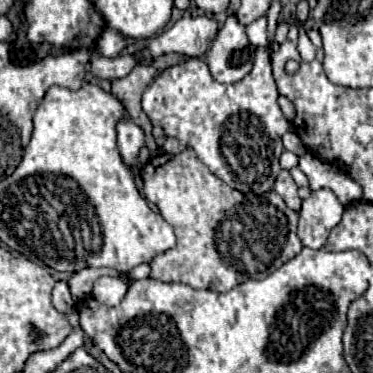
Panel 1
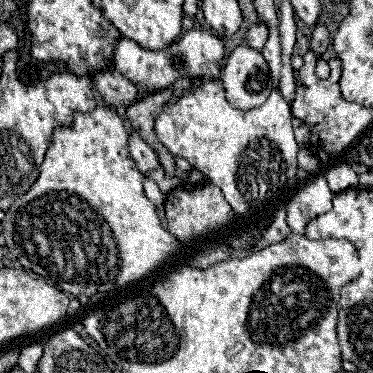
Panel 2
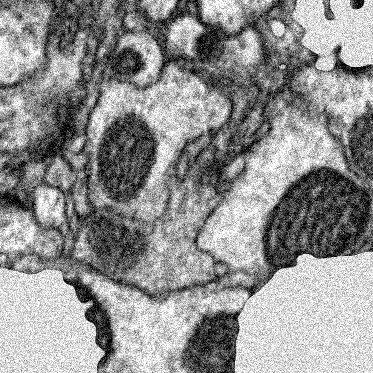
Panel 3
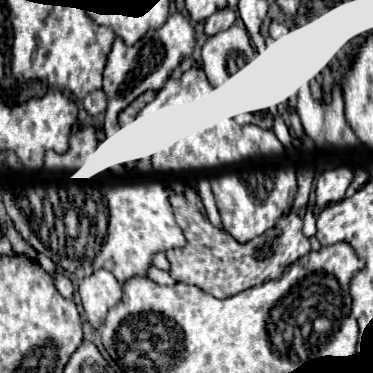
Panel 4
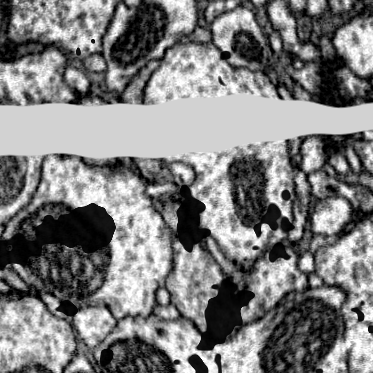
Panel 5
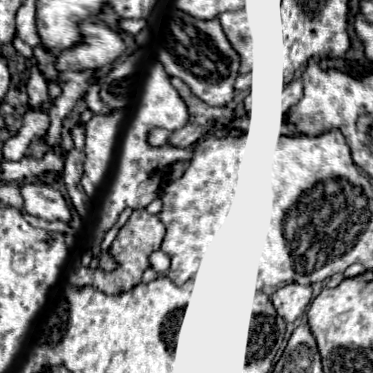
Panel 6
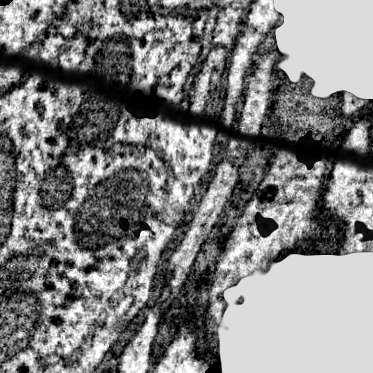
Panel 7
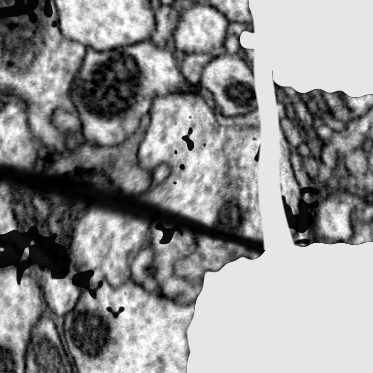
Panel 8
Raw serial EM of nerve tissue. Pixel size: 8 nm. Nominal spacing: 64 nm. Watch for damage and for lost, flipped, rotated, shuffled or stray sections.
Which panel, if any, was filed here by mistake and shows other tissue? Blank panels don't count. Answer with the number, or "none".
7

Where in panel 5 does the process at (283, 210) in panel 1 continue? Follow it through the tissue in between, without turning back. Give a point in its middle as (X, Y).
(199, 289)

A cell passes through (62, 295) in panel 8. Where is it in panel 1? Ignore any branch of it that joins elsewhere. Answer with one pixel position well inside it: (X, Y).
(110, 291)

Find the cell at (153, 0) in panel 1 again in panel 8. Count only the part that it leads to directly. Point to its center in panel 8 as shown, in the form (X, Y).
(97, 6)

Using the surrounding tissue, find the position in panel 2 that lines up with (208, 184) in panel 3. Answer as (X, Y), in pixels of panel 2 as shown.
(182, 212)

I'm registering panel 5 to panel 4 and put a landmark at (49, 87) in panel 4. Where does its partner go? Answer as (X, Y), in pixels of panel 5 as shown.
(48, 42)

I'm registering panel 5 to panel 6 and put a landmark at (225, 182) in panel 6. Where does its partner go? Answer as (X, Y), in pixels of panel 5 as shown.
(121, 215)

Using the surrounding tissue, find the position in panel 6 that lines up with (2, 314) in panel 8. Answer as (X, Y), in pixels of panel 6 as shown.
(347, 321)

